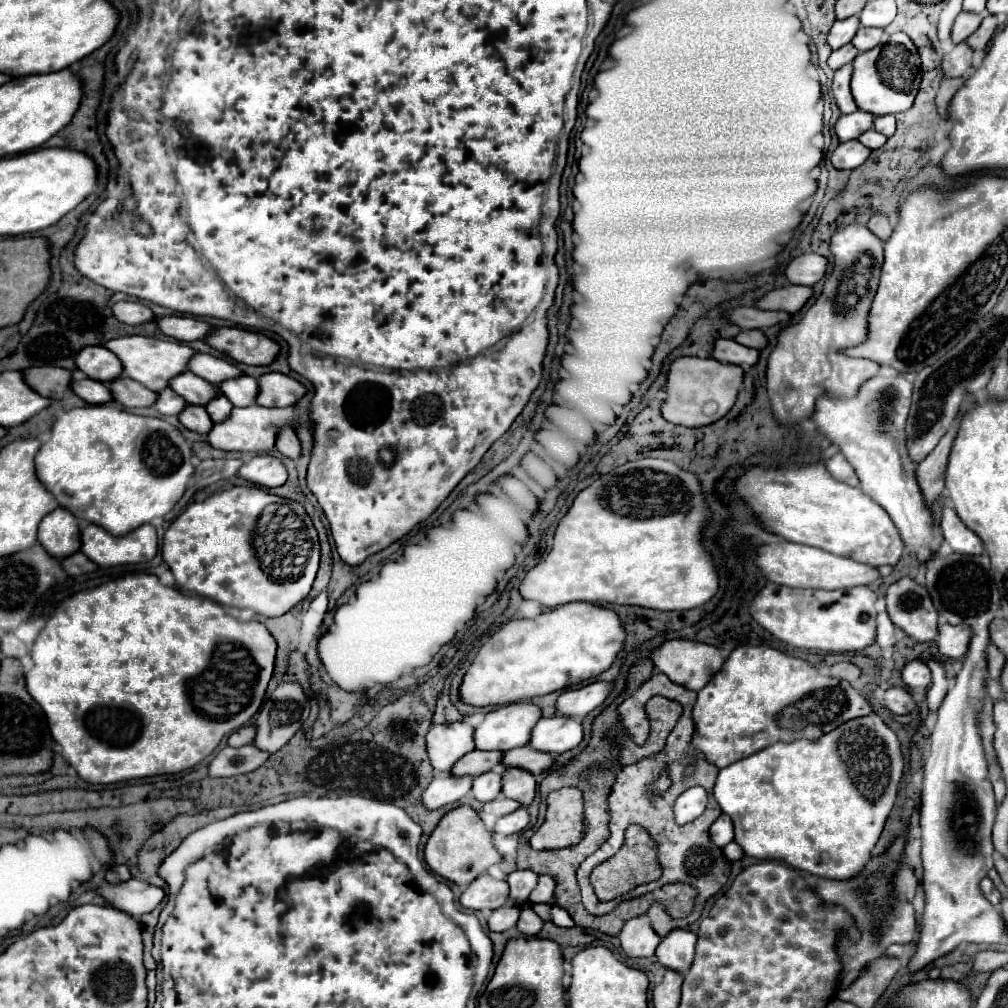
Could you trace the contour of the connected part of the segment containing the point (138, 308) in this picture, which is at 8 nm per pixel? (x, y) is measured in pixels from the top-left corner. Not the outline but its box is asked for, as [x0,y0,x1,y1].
[112,302,152,324]

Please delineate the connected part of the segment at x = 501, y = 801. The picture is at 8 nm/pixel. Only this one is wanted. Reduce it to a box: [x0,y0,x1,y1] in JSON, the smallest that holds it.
[484,796,520,816]

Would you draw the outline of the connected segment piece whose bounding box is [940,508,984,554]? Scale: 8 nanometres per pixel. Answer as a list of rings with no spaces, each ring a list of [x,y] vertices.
[[[954,508],[942,510],[940,528],[944,534],[944,540],[952,546],[954,552],[960,554],[982,554],[982,540],[958,518]]]

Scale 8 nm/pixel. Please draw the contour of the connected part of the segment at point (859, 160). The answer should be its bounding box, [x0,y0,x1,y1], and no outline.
[830,140,870,170]

